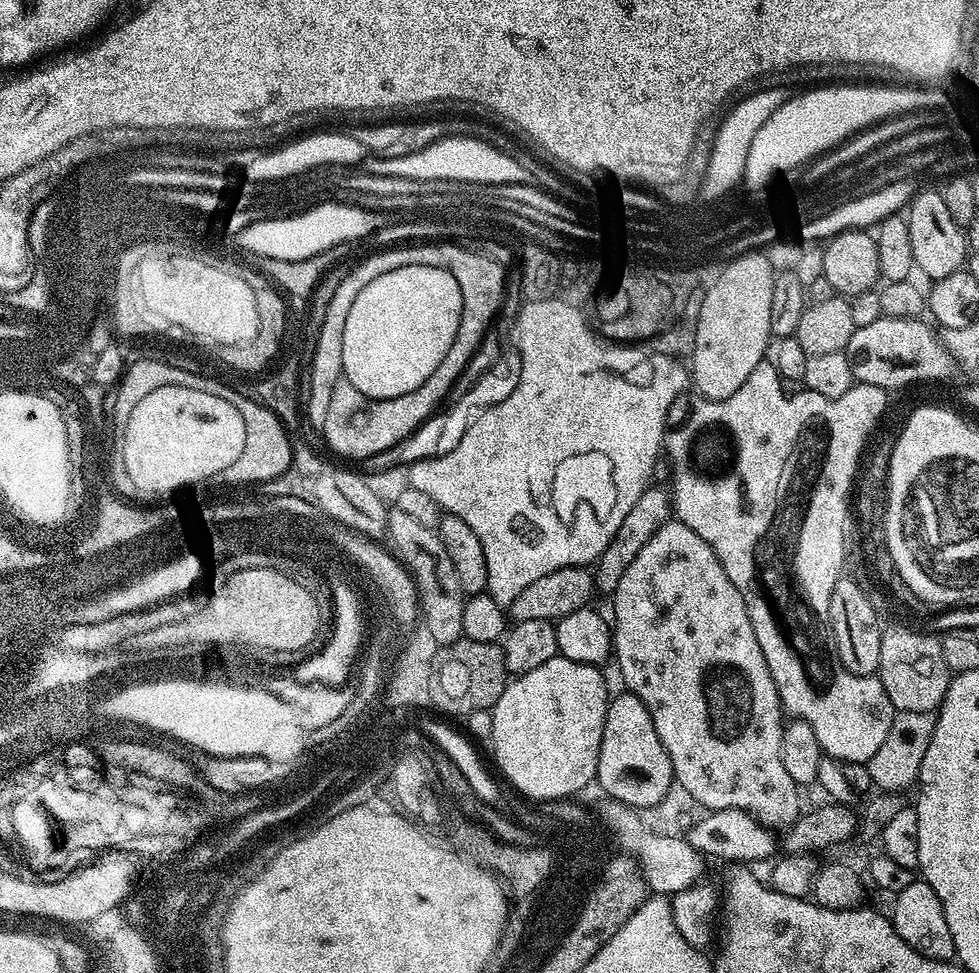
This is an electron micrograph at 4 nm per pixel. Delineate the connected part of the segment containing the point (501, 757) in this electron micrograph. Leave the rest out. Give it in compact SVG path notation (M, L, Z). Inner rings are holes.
M558 654L550 658L550 662L542 662L542 666L509 679L502 696L491 709L490 745L501 774L521 797L530 801L566 800L595 781L598 750L602 746L602 726L606 722L610 699L610 691L604 685L604 676L600 672L603 671L597 665L570 662L570 658Z

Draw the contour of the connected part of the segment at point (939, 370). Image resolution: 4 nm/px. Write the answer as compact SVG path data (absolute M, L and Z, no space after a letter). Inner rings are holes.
M880 316L878 322L856 328L854 334L850 334L846 349L853 381L893 390L904 388L907 384L916 384L919 380L940 380L952 371L955 373L958 365L945 350L937 329L931 323L924 323L923 319Z

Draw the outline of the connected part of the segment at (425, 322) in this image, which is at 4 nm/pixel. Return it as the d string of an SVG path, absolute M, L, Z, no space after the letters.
M425 264L392 268L389 273L370 281L366 290L358 294L354 306L350 306L346 330L342 333L343 379L349 380L354 391L369 396L372 402L393 400L402 394L410 394L410 390L418 390L418 386L438 370L438 362L446 358L450 342L454 342L454 334L458 334L461 318L462 290L458 290L454 274L445 268Z

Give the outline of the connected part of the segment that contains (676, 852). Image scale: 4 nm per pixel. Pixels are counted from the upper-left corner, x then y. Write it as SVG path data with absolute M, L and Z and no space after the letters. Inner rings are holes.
M611 798L601 799L600 820L604 828L616 839L616 844L621 853L632 857L647 886L656 894L675 894L686 890L690 886L701 883L704 872L705 857L700 855L694 846L683 835L676 837L662 837L649 835L637 823L633 815L635 808Z

